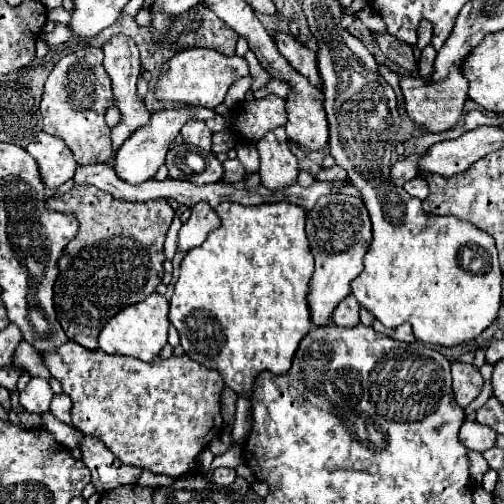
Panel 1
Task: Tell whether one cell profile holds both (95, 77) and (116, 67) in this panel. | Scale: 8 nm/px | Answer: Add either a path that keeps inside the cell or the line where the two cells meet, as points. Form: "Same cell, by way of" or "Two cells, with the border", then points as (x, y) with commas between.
Two cells, with the border (102, 49), (104, 53), (103, 65), (106, 69), (106, 72), (108, 73), (108, 76), (110, 76), (112, 81), (115, 105)

